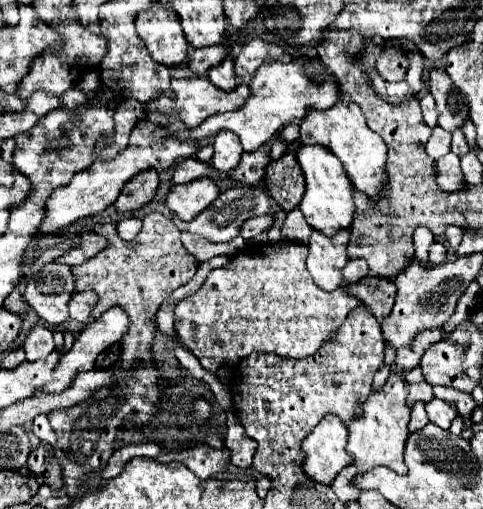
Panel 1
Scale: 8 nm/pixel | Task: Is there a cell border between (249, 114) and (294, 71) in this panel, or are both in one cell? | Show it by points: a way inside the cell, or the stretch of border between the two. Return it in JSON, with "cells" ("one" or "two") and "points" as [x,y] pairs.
{"cells":"one","points":[[266,104]]}

